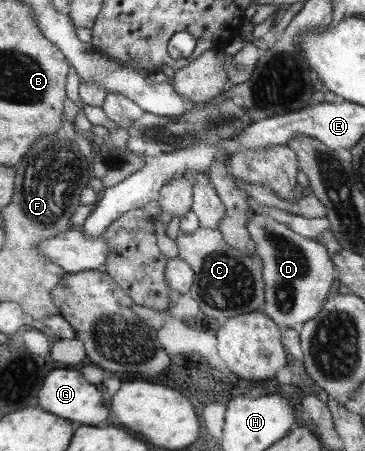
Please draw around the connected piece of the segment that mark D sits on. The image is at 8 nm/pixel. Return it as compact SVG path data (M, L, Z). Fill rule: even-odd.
M254 213L245 221L245 230L254 242L255 255L262 263L265 289L264 305L260 311L284 329L300 326L312 319L337 276L326 249L316 239L300 236L269 216Z

